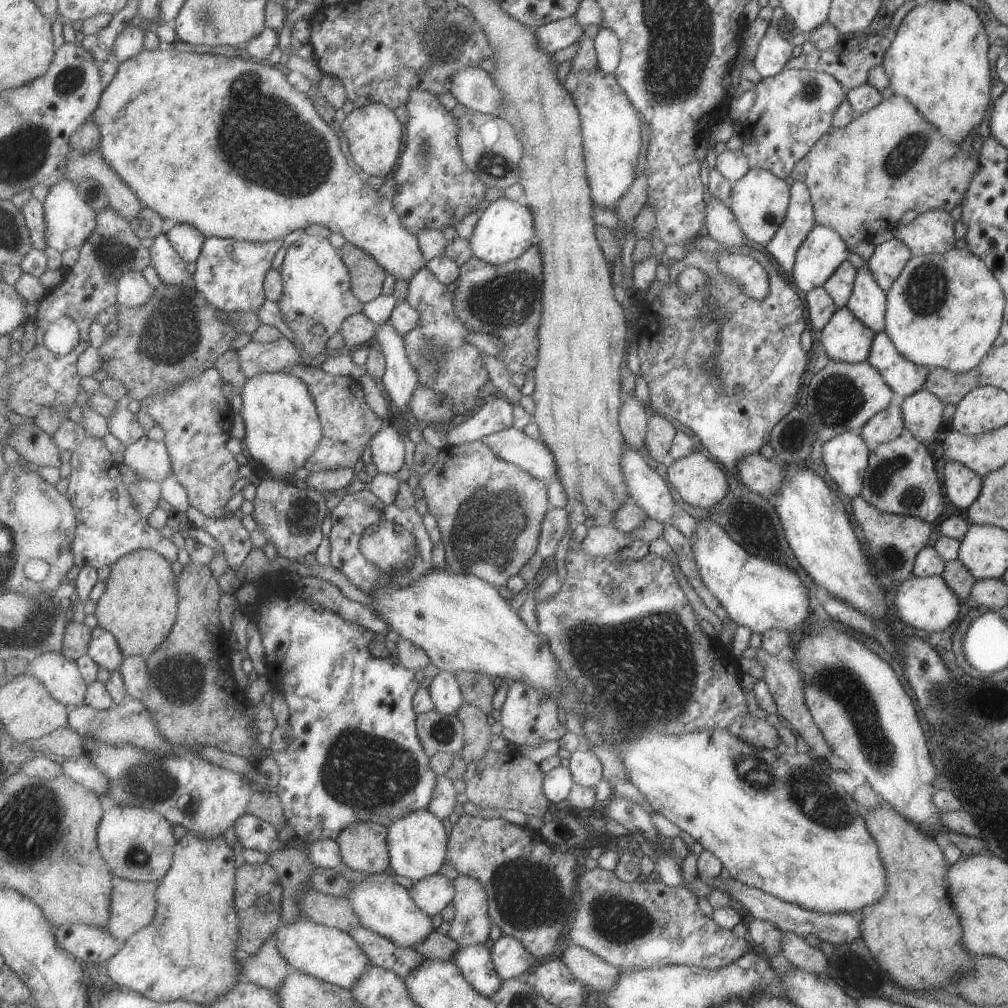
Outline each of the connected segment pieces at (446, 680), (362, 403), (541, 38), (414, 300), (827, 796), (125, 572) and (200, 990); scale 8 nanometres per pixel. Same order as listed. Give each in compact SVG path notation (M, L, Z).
M440 671L428 686L436 710L446 715L457 715L466 705L458 678L453 671Z
M295 363L289 374L299 377L310 387L311 394L318 406L318 413L322 418L324 435L319 450L307 461L304 468L311 473L320 473L328 470L359 468L361 456L365 448L370 446L372 438L389 427L390 420L379 418L363 392L361 382L354 376L334 375L325 372L321 366L309 366L309 364Z
M569 17L534 29L538 43L543 50L548 51L550 55L555 54L557 50L563 50L583 38L583 28L577 18Z
M423 267L408 283L408 295L405 300L409 301L420 314L418 325L404 336L409 360L420 376L420 386L430 388L449 397L458 414L465 414L471 410L476 411L487 400L481 398L481 388L491 380L491 376L489 376L489 370L484 367L483 355L485 353L478 346L468 341L468 335L473 331L456 311L455 291L451 292L447 285L443 284L429 270L429 267Z
M705 729L685 733L685 736L661 736L653 730L647 730L643 736L631 740L628 733L616 735L612 741L614 749L620 754L620 759L626 768L629 782L637 787L647 802L650 802L655 813L663 815L667 820L687 832L695 842L699 842L703 849L712 852L727 870L728 876L742 882L748 887L755 887L764 893L778 898L780 901L815 911L816 913L850 913L861 910L864 906L877 902L887 892L886 872L879 858L878 846L867 830L864 816L865 810L851 800L851 795L829 780L826 772L821 768L817 759L809 758L804 753L778 753L776 750L756 749L725 729Z
M141 549L111 566L105 592L97 602L97 624L112 632L126 657L151 656L169 637L179 616L178 578L171 561L151 549Z
M187 831L179 840L174 864L158 888L158 914L145 929L131 937L108 963L113 983L127 986L159 1002L189 1001L210 1005L234 989L244 978L240 965L240 922L236 906L237 864L233 847L224 837L202 839Z

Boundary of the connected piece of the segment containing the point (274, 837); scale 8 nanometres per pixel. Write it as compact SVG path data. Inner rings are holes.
M249 812L235 821L234 832L243 848L263 851L268 855L286 845L286 842L279 840L278 829Z

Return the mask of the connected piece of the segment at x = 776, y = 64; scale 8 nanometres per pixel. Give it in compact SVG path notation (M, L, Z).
M779 6L772 10L772 19L767 25L763 38L758 43L753 66L762 78L775 76L784 68L791 57L793 45L789 44L789 35L785 30L786 14Z

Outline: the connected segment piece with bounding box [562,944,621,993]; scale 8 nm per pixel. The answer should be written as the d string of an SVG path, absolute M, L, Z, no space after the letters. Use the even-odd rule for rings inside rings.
M575 944L563 952L562 958L585 987L597 993L609 993L621 972L619 967L607 964L596 954Z

